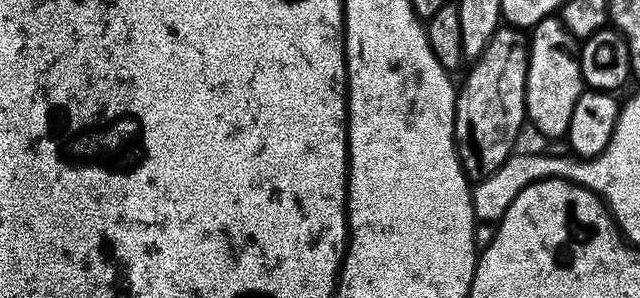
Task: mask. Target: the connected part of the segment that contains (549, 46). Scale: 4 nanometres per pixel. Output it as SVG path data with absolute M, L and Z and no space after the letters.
M547 16L531 29L529 35L529 59L527 75L527 114L530 126L533 125L543 135L551 139L562 140L569 129L569 121L573 117L573 105L582 97L585 84L583 74L579 72L579 64L574 54L566 51L569 36L563 22L556 16Z

